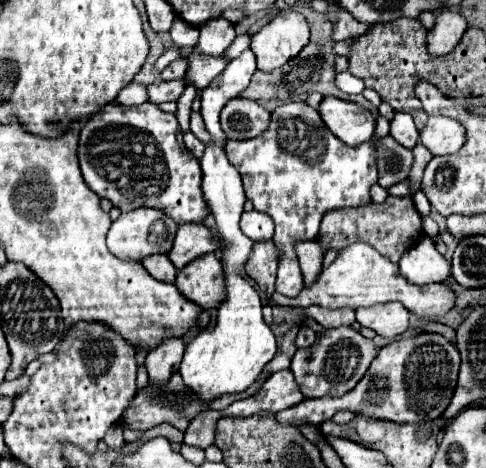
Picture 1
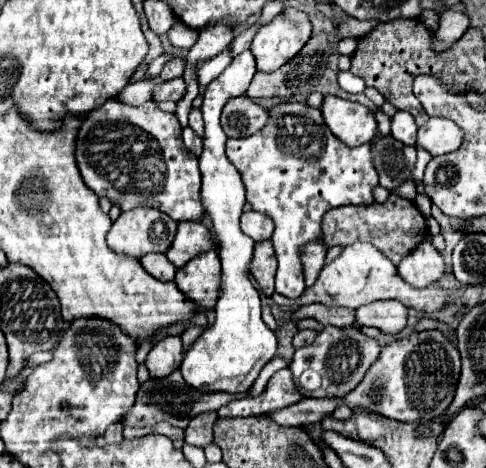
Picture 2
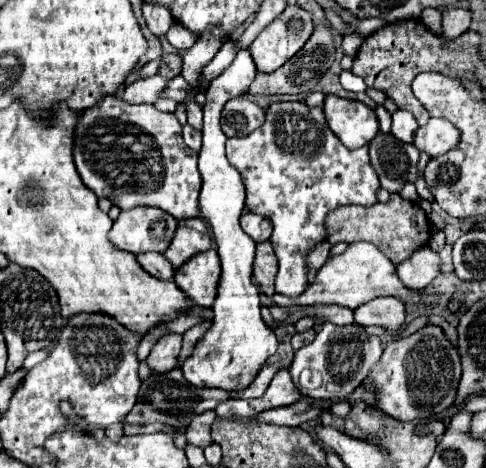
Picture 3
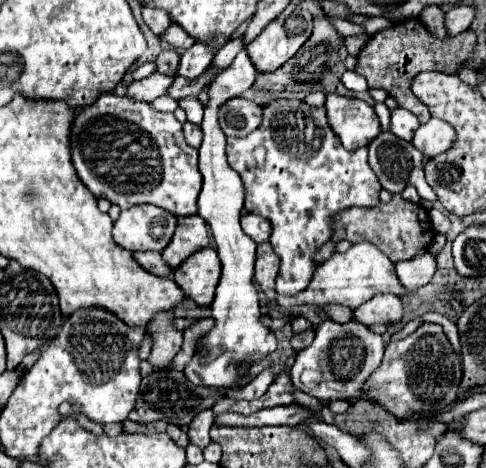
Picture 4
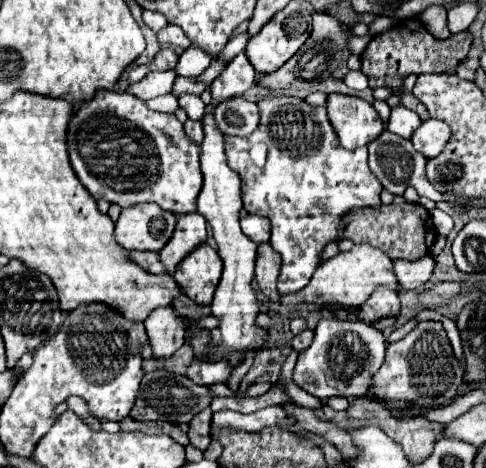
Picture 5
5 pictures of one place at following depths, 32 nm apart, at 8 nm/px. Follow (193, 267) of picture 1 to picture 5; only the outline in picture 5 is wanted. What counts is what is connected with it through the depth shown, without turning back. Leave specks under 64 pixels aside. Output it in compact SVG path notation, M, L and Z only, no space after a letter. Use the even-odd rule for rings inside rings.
M210 244L194 248L174 272L174 280L196 304L210 304L222 276L222 260Z

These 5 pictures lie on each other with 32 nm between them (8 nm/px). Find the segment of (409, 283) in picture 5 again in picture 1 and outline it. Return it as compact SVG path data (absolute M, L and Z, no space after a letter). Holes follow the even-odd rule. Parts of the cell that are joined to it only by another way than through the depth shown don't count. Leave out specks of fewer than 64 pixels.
M426 236L426 248L424 248L424 238L420 238L420 242L416 242L416 246L402 256L398 266L400 266L400 274L410 284L416 286L442 282L446 276L450 276L450 264L436 250L430 236Z

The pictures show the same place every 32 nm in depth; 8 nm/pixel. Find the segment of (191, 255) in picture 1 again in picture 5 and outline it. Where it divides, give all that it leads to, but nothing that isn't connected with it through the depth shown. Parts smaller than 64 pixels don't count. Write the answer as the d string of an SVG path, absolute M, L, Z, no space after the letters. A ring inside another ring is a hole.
M198 212L178 216L178 224L170 242L158 252L166 274L172 274L178 262L188 252L192 252L196 246L206 242L206 228L208 228L208 222Z

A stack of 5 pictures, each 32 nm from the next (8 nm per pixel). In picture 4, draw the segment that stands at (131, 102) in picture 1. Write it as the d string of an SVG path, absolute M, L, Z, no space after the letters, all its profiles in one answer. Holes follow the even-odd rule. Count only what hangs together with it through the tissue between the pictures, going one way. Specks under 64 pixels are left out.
M152 72L148 78L132 82L128 86L128 96L132 96L134 100L142 100L142 102L150 102L162 94L168 92L168 88L172 86L172 78L168 74L160 74L160 72Z

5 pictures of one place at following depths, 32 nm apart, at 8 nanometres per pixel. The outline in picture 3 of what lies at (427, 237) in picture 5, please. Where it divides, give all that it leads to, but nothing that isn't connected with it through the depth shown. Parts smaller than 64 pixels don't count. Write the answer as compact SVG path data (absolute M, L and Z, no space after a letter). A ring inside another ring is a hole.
M398 194L390 196L390 202L386 204L374 204L374 206L342 206L334 212L328 214L328 222L326 222L326 230L328 230L328 242L336 244L336 242L372 242L378 250L382 250L392 264L398 264L406 258L410 258L416 250L424 248L426 242L432 238L432 224L428 220L428 216L424 214L424 210L414 204L408 202L404 198L400 198Z

